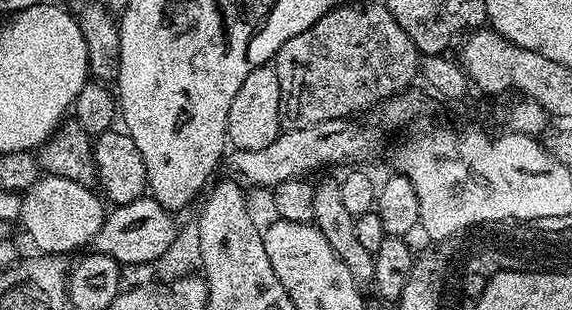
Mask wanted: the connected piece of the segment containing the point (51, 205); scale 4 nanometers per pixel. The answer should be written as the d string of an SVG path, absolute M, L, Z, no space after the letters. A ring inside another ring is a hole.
M48 175L42 176L30 189L25 190L21 199L19 225L29 232L37 248L34 250L62 255L73 255L76 249L84 250L95 239L95 235L99 235L107 212L102 198L96 192L93 194L93 191L88 185Z

